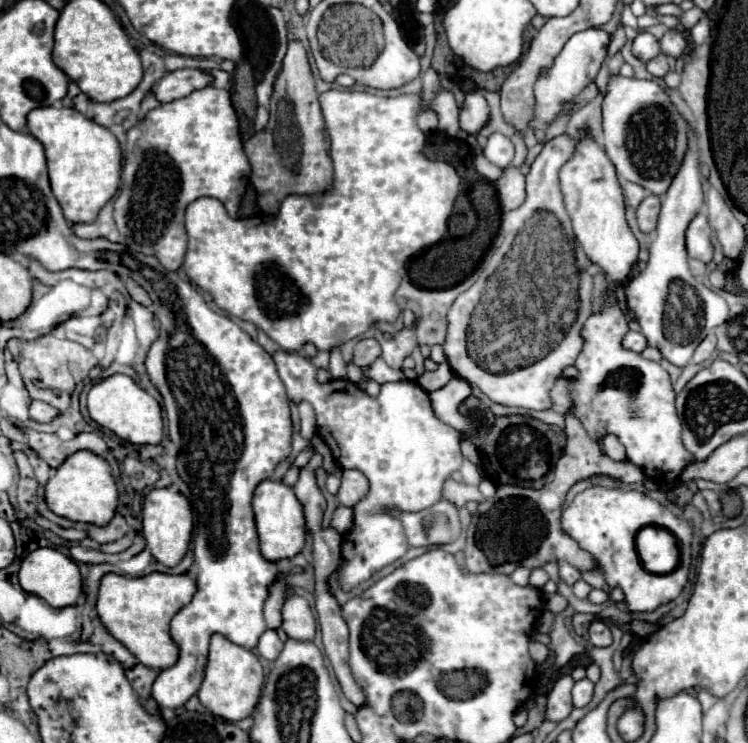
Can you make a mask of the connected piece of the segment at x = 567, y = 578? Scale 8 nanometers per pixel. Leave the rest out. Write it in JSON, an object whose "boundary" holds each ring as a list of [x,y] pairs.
{"boundary":[[[570,565],[559,566],[559,576],[569,585],[574,585],[581,580],[581,573]]]}

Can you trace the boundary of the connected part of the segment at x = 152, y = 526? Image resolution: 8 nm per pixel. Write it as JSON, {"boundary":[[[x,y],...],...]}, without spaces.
{"boundary":[[[152,489],[142,505],[142,533],[146,539],[146,547],[152,551],[154,559],[166,567],[176,567],[188,551],[192,535],[192,507],[188,499],[168,489]]]}

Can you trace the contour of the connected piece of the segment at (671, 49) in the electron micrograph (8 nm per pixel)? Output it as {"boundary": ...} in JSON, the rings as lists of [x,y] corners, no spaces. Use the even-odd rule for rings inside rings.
{"boundary":[[[672,29],[672,31],[668,31],[668,33],[660,39],[660,47],[662,47],[662,53],[678,59],[678,57],[684,55],[684,51],[686,51],[686,41],[684,41],[684,37],[682,37],[676,29]]]}

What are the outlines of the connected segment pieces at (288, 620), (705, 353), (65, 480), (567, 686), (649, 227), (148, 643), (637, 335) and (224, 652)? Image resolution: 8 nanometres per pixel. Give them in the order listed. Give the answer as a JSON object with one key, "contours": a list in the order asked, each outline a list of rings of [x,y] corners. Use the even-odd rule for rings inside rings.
{"contours":[[[[292,595],[284,601],[282,609],[282,629],[290,639],[296,641],[314,641],[316,635],[316,621],[308,607],[308,601]]],[[[710,333],[710,335],[698,345],[698,349],[696,349],[692,361],[694,361],[694,363],[704,363],[704,361],[708,361],[708,359],[712,357],[714,349],[716,349],[716,335]]],[[[90,451],[74,453],[48,479],[46,503],[56,515],[60,515],[64,519],[92,523],[98,527],[108,525],[112,521],[116,505],[118,505],[118,489],[116,489],[116,483],[114,483],[108,463]]],[[[562,675],[556,683],[554,689],[548,695],[548,711],[546,711],[546,719],[550,721],[562,721],[570,715],[570,711],[574,709],[572,705],[572,691],[574,687],[574,679],[570,675]]],[[[648,195],[638,211],[636,211],[636,217],[638,217],[638,227],[642,233],[652,233],[656,229],[656,221],[658,221],[658,213],[660,213],[660,197],[656,195]]],[[[108,573],[100,581],[96,611],[106,631],[128,647],[142,665],[162,671],[172,667],[178,659],[178,647],[168,633],[170,619],[190,603],[194,591],[196,583],[188,575],[150,573],[144,577],[124,577]]],[[[630,331],[630,333],[624,337],[624,347],[632,349],[632,351],[642,353],[642,351],[646,349],[646,345],[648,345],[648,339],[646,339],[640,331]]],[[[214,635],[210,639],[206,677],[198,689],[198,699],[208,711],[212,711],[214,715],[218,715],[226,721],[240,721],[240,719],[252,715],[256,701],[260,697],[262,683],[264,683],[262,665],[252,651],[234,645],[232,641],[228,641],[222,635]]]]}

